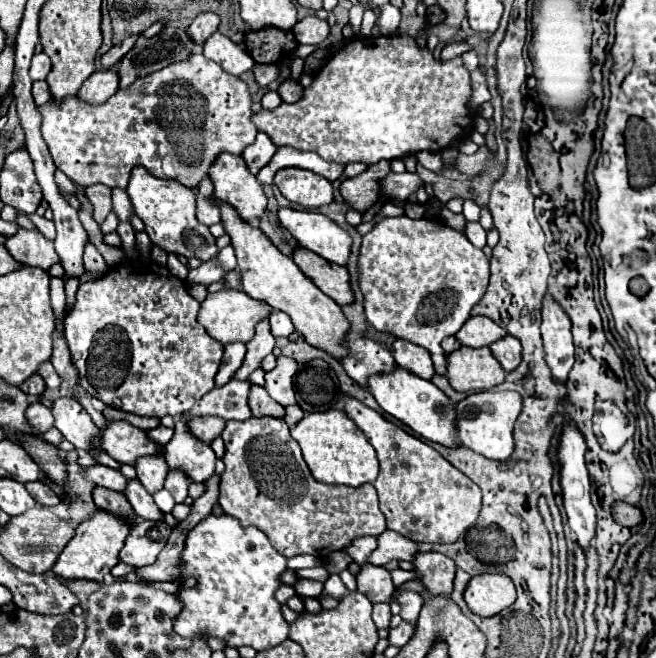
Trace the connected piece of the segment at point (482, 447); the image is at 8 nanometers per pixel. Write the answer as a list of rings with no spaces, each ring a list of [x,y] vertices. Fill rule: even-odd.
[[[475,392],[455,404],[455,434],[459,442],[489,458],[489,460],[507,460],[513,452],[513,424],[521,412],[521,398],[515,392]]]

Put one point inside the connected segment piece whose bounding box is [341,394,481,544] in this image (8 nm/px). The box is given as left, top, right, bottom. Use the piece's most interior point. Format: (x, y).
(423, 497)

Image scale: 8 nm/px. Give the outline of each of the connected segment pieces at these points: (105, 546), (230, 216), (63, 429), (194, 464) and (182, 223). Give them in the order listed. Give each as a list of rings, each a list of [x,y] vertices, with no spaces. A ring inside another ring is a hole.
[[[95,510],[89,520],[81,522],[75,528],[75,536],[69,540],[69,544],[63,548],[61,556],[57,558],[53,572],[73,580],[73,578],[87,578],[87,580],[97,580],[103,582],[109,570],[119,562],[119,550],[125,546],[125,538],[131,532],[135,522],[123,520],[119,514],[111,514],[105,510]]]
[[[217,198],[213,200],[215,206],[221,210],[221,224],[225,228],[225,234],[231,238],[243,290],[251,298],[265,300],[273,310],[289,314],[295,330],[303,334],[309,344],[329,352],[339,360],[339,354],[343,354],[343,346],[339,346],[339,342],[343,342],[343,334],[349,328],[349,322],[343,318],[341,306],[329,296],[325,296],[321,290],[317,290],[315,284],[295,266],[295,262],[283,252],[279,252],[279,248],[263,234],[261,228],[253,226],[251,222],[243,222],[243,218],[227,202],[219,202]]]
[[[57,398],[51,406],[55,416],[55,428],[69,440],[77,450],[89,450],[91,440],[99,436],[99,428],[93,424],[91,416],[75,398]]]
[[[187,418],[175,424],[175,436],[165,446],[169,468],[181,466],[193,482],[203,482],[215,472],[217,456],[209,444],[201,444],[187,430]]]
[[[135,166],[127,186],[127,194],[133,202],[135,214],[145,222],[145,232],[155,246],[163,248],[165,252],[199,258],[203,262],[211,260],[219,252],[209,228],[199,224],[195,218],[195,194],[191,188],[179,184],[177,180],[153,178],[153,174],[147,174],[143,166]]]

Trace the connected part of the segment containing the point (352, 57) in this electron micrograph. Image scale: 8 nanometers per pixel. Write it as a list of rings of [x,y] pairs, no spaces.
[[[377,36],[373,38],[373,44],[363,40],[363,38],[353,38],[349,40],[337,54],[331,56],[331,60],[313,76],[313,82],[309,86],[303,88],[303,96],[301,100],[297,100],[295,104],[281,104],[275,110],[261,110],[261,112],[253,112],[251,120],[257,126],[259,132],[265,132],[271,142],[277,148],[283,146],[291,146],[295,150],[301,152],[319,152],[319,156],[327,162],[335,162],[335,164],[353,164],[353,162],[361,162],[361,164],[377,164],[379,160],[393,160],[393,158],[401,158],[403,154],[415,154],[419,150],[429,150],[429,152],[441,152],[443,148],[447,148],[451,144],[453,138],[463,140],[469,136],[469,132],[473,130],[473,112],[469,110],[469,96],[471,96],[471,80],[469,80],[469,72],[463,68],[463,60],[457,56],[453,60],[435,60],[435,56],[427,50],[427,48],[419,48],[417,42],[413,38],[399,38],[399,36]]]

